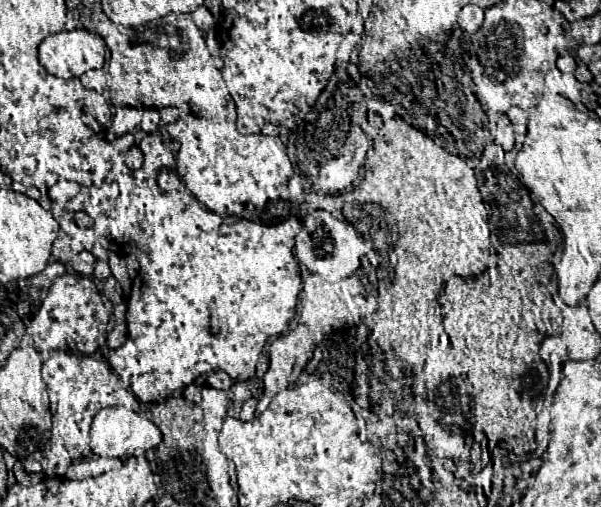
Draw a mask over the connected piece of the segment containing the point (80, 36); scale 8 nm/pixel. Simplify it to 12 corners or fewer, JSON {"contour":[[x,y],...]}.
{"contour":[[83,29],[39,43],[39,63],[55,77],[103,65],[103,43]]}

